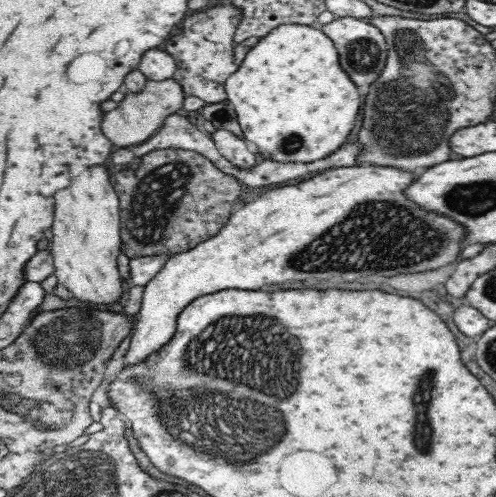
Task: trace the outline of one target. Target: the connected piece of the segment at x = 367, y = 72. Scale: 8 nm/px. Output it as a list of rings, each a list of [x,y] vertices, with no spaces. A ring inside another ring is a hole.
[[[336,18],[334,22],[322,26],[322,32],[334,40],[334,46],[338,50],[340,56],[340,66],[342,70],[346,70],[346,74],[350,76],[350,80],[356,86],[372,86],[376,82],[376,78],[380,76],[380,72],[386,68],[386,60],[388,60],[388,42],[382,34],[382,30],[378,30],[376,26],[358,20],[358,18]]]

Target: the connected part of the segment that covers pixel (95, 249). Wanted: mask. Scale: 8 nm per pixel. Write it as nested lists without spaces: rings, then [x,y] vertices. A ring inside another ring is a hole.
[[[104,166],[86,168],[76,176],[76,180],[66,186],[64,190],[58,190],[56,206],[54,206],[54,226],[52,234],[54,240],[50,240],[50,252],[56,266],[58,284],[62,284],[66,290],[72,292],[72,296],[78,302],[86,304],[118,304],[122,298],[122,274],[118,270],[118,256],[122,254],[122,216],[120,216],[120,198],[110,184],[110,174]]]

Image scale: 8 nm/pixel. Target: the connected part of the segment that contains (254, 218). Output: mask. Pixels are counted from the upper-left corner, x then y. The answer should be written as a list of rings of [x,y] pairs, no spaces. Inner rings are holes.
[[[346,166],[346,168],[326,170],[296,186],[284,186],[256,194],[252,202],[244,204],[228,218],[228,222],[218,234],[196,244],[186,252],[170,256],[166,260],[166,266],[152,278],[152,282],[144,286],[142,308],[138,312],[140,320],[136,322],[132,342],[126,354],[126,368],[144,362],[146,358],[150,358],[150,354],[158,354],[158,350],[162,350],[162,346],[166,346],[176,334],[178,314],[194,300],[208,294],[216,294],[222,290],[258,290],[262,284],[274,284],[286,280],[312,280],[312,278],[328,280],[332,276],[340,276],[352,282],[358,280],[360,276],[376,276],[376,274],[390,278],[396,274],[438,270],[442,266],[454,264],[464,248],[462,240],[466,238],[466,230],[448,216],[426,212],[418,208],[414,202],[408,202],[404,190],[414,180],[416,180],[414,174],[392,166]],[[366,200],[384,200],[384,202],[360,204]],[[372,238],[382,238],[382,246]]]

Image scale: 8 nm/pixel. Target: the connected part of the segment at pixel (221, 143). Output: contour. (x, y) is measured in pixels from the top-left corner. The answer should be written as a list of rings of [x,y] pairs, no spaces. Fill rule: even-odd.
[[[222,128],[216,130],[216,132],[212,134],[212,138],[214,138],[220,154],[222,154],[230,164],[234,164],[236,168],[248,170],[248,168],[254,168],[254,166],[256,166],[256,158],[254,158],[254,154],[248,150],[244,138],[238,138],[238,136],[234,136],[232,132],[222,130]]]

